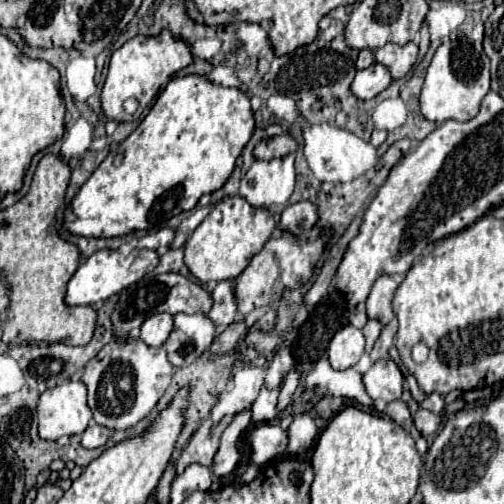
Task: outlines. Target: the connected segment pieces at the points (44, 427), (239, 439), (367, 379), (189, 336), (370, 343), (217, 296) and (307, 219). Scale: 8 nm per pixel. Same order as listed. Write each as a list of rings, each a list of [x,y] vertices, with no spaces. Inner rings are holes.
[[[81,380],[63,382],[41,394],[37,404],[39,436],[59,440],[61,436],[83,434],[93,418],[87,406],[87,390]]]
[[[249,410],[241,412],[235,416],[235,420],[225,428],[221,436],[221,446],[219,452],[215,454],[213,460],[213,474],[217,478],[229,476],[235,472],[239,460],[241,460],[241,450],[243,450],[243,436],[249,430]]]
[[[377,360],[367,374],[363,374],[365,390],[373,401],[393,402],[401,398],[403,374],[393,360]]]
[[[177,314],[175,328],[163,344],[173,366],[189,366],[215,340],[215,326],[205,314]]]
[[[368,320],[362,332],[366,340],[365,351],[370,352],[379,338],[383,329],[383,325],[377,320]],[[377,322],[377,326],[375,324]]]
[[[233,280],[219,282],[211,296],[215,304],[207,316],[215,322],[215,326],[231,324],[237,318],[237,296],[233,294]]]
[[[301,200],[297,204],[291,204],[281,214],[281,228],[291,230],[297,236],[305,236],[319,220],[319,210],[313,202]]]

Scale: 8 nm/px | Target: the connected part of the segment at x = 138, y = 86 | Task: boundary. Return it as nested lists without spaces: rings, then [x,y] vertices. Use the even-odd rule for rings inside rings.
[[[161,30],[157,36],[141,36],[139,34],[131,40],[127,40],[119,50],[113,52],[111,62],[109,62],[109,72],[105,78],[103,92],[101,92],[101,104],[103,104],[105,114],[117,122],[135,120],[141,114],[141,110],[151,104],[151,100],[161,90],[161,86],[167,84],[175,72],[183,70],[191,62],[193,62],[193,52],[191,52],[189,42],[171,34],[169,30]],[[127,98],[139,100],[139,110],[133,116],[129,116],[123,110],[123,102]]]

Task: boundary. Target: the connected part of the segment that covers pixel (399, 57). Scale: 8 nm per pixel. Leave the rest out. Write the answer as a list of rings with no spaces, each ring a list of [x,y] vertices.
[[[409,42],[405,46],[399,44],[385,44],[383,48],[375,50],[375,60],[389,68],[391,76],[395,80],[403,78],[415,64],[419,54],[419,46],[415,42]]]

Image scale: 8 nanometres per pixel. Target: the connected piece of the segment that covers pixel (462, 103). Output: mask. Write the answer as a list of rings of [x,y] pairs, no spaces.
[[[457,36],[445,44],[441,44],[429,64],[429,74],[425,76],[425,84],[421,90],[421,114],[435,124],[445,120],[467,122],[477,116],[481,100],[489,94],[489,58],[485,58],[483,46],[479,42],[471,42],[465,36]]]

